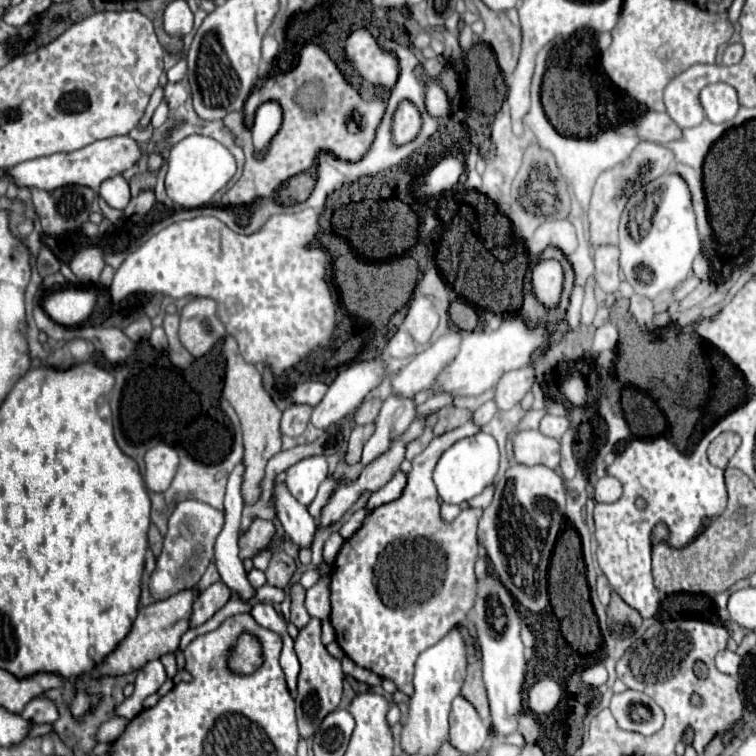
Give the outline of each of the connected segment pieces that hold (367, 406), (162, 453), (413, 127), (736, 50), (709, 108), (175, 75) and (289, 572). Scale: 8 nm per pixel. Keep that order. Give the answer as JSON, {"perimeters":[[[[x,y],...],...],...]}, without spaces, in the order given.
{"perimeters":[[[[365,400],[357,412],[355,412],[355,424],[363,426],[363,424],[371,424],[375,422],[377,414],[379,414],[379,408],[381,408],[381,402],[379,400]]],[[[157,442],[145,454],[145,486],[151,492],[165,492],[177,472],[177,452],[165,444]]],[[[403,100],[397,110],[395,110],[395,116],[393,116],[393,144],[395,146],[401,146],[401,144],[407,144],[411,140],[415,140],[415,136],[421,132],[421,114],[417,110],[417,106],[409,100]]],[[[737,42],[737,44],[729,44],[723,52],[723,64],[725,66],[731,66],[731,64],[737,64],[743,56],[743,46]]],[[[725,82],[705,86],[705,90],[701,90],[699,98],[701,98],[703,110],[711,122],[727,122],[737,116],[737,110],[739,110],[737,90]]],[[[180,58],[178,63],[167,72],[168,82],[178,83],[184,79],[185,72],[187,71],[187,61],[185,58]]],[[[283,550],[273,552],[269,568],[265,570],[267,584],[277,586],[277,588],[287,588],[293,574],[295,574],[295,560],[291,556],[287,556]]]]}

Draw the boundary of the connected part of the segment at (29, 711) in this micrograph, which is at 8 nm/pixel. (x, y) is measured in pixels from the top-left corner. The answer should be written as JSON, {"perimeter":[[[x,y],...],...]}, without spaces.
{"perimeter":[[[35,698],[35,700],[31,700],[25,706],[21,716],[27,718],[27,720],[33,720],[35,724],[45,724],[45,722],[53,724],[59,718],[59,710],[57,710],[53,700],[49,700],[49,698]]]}

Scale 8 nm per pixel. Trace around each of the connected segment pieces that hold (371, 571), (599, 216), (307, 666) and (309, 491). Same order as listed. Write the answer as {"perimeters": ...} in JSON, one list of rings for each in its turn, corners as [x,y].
{"perimeters":[[[[469,420],[467,424],[459,426],[457,430],[445,432],[443,436],[435,436],[435,438],[429,442],[429,446],[427,446],[419,456],[413,458],[411,470],[407,472],[407,486],[405,486],[403,494],[401,494],[397,500],[393,500],[393,502],[389,502],[389,504],[383,504],[383,506],[375,508],[373,512],[369,512],[369,516],[363,520],[361,528],[359,528],[351,538],[345,540],[345,544],[341,546],[341,550],[339,550],[337,558],[335,558],[335,564],[333,564],[333,572],[331,572],[331,616],[329,616],[329,620],[331,620],[333,628],[335,628],[337,644],[343,648],[343,652],[345,652],[355,664],[359,664],[361,668],[367,668],[367,670],[375,672],[375,674],[379,674],[381,678],[393,680],[393,682],[397,684],[397,688],[399,688],[401,692],[405,692],[407,696],[413,694],[413,668],[415,668],[417,656],[419,656],[423,650],[427,650],[429,646],[435,646],[449,630],[461,626],[461,624],[465,622],[465,618],[467,618],[471,606],[473,606],[473,586],[475,586],[475,572],[473,572],[473,566],[475,566],[475,560],[477,560],[477,522],[479,522],[483,510],[479,510],[479,508],[465,508],[465,510],[461,510],[461,516],[457,516],[453,522],[445,522],[445,520],[441,518],[441,514],[439,514],[437,490],[435,490],[435,484],[433,484],[433,478],[431,478],[431,476],[433,476],[433,468],[435,468],[437,460],[441,458],[441,454],[443,454],[449,446],[453,446],[457,440],[467,438],[467,436],[473,436],[473,434],[477,434],[477,432],[479,432],[479,428],[473,426],[473,422]]],[[[641,142],[633,154],[617,164],[615,168],[607,170],[605,174],[599,176],[597,186],[593,190],[591,206],[587,212],[589,218],[589,234],[591,234],[591,244],[593,246],[609,246],[617,244],[617,216],[621,216],[621,210],[625,208],[625,202],[633,190],[637,190],[643,182],[651,182],[653,178],[661,176],[667,172],[667,168],[673,164],[673,152],[667,150],[665,146],[653,144],[653,142]]],[[[311,618],[309,626],[305,626],[299,632],[299,636],[295,640],[295,652],[301,662],[299,694],[295,698],[297,726],[299,726],[301,738],[307,740],[317,732],[319,720],[323,720],[327,714],[331,714],[339,706],[341,694],[343,694],[343,670],[341,670],[341,662],[335,660],[333,656],[329,656],[325,646],[321,644],[321,620],[317,620],[317,618]]],[[[311,456],[311,458],[305,458],[297,464],[293,464],[287,470],[285,484],[287,484],[289,492],[297,498],[297,502],[307,506],[313,502],[317,488],[325,478],[327,478],[325,456]]]]}

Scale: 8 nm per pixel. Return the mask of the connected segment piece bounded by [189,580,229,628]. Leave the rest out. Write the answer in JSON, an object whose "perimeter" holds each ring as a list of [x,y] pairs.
{"perimeter":[[[219,580],[207,590],[203,590],[197,600],[193,602],[193,612],[189,616],[189,626],[197,628],[203,622],[207,622],[225,602],[229,600],[229,588]]]}

